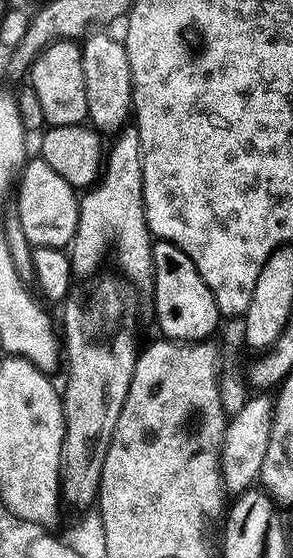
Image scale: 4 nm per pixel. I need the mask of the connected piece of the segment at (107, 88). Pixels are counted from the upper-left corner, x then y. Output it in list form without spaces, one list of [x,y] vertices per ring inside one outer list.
[[[105,31],[94,32],[83,45],[83,71],[87,75],[87,103],[92,128],[105,135],[116,134],[126,126],[128,121],[125,120],[128,117],[130,120],[133,113],[133,72],[124,44],[118,38],[116,41],[108,37]]]

